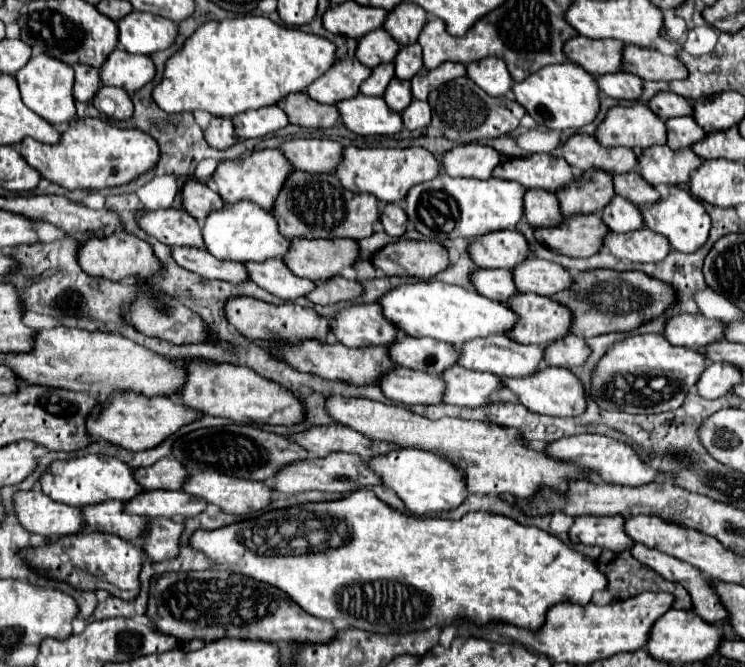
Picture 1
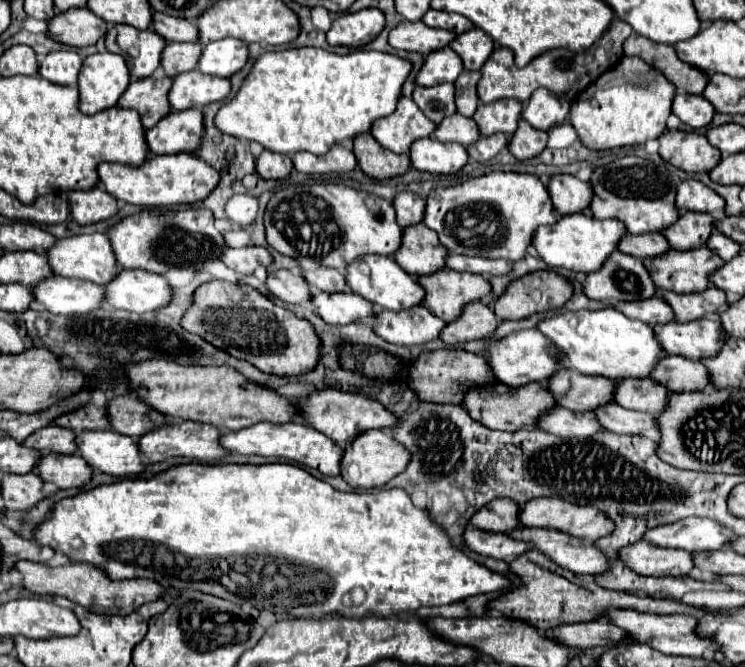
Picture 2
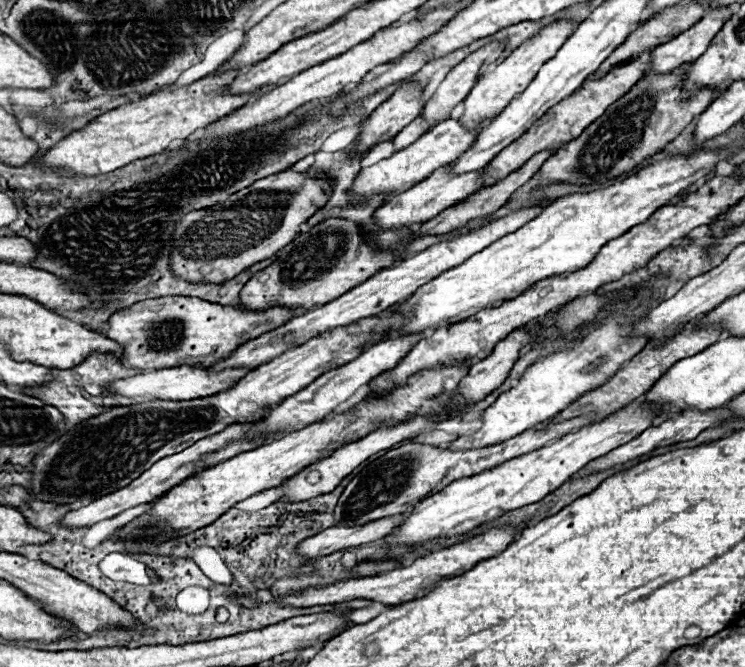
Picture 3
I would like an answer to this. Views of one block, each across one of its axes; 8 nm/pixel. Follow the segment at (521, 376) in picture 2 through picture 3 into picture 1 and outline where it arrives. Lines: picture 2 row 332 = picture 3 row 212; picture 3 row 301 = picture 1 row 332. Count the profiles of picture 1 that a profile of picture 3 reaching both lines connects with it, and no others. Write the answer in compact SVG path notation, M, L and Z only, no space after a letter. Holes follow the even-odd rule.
M358 304L344 308L330 320L332 332L338 342L352 348L366 346L390 346L402 330L392 322L386 322L380 304Z

